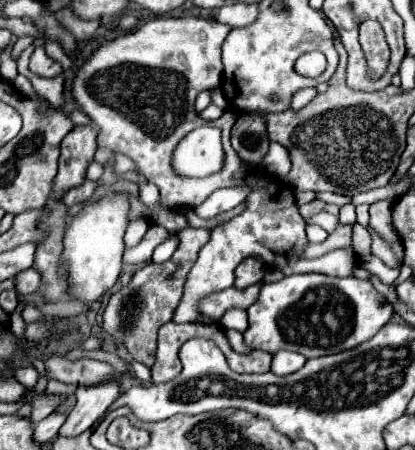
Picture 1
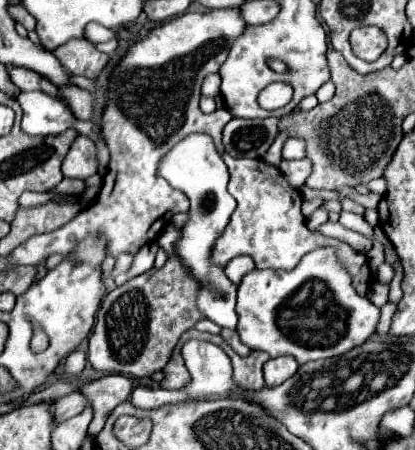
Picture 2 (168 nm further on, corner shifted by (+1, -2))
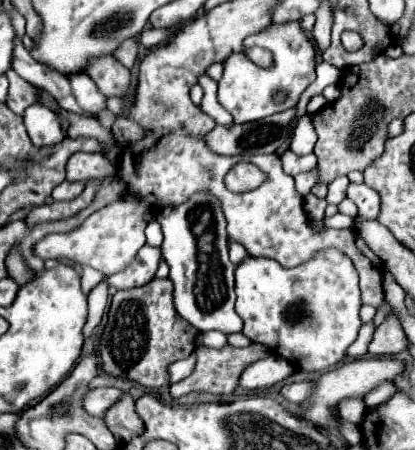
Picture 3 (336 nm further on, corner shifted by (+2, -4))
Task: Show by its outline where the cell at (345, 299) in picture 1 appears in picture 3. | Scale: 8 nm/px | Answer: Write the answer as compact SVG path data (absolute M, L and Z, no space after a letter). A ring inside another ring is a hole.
M320 250L314 258L306 260L294 268L282 268L276 260L270 258L244 258L236 268L236 314L244 320L242 334L250 342L266 346L276 356L286 358L294 368L304 372L322 372L346 358L348 346L356 340L362 326L360 320L360 290L358 290L358 272L346 254L340 250Z

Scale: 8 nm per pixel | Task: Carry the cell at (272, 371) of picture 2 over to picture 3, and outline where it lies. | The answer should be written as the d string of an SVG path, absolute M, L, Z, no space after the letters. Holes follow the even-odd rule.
M270 354L254 364L250 364L242 378L240 378L240 386L248 388L248 390L258 390L258 388L270 388L274 384L284 382L288 376L294 374L294 366L290 366L290 362L286 362L284 358L278 358L276 354Z

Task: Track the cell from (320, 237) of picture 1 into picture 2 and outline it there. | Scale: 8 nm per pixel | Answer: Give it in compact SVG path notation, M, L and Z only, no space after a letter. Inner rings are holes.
M321 206L321 208L317 208L311 216L309 216L309 220L307 220L307 228L311 228L311 230L315 230L317 226L321 226L323 222L327 222L327 210Z

